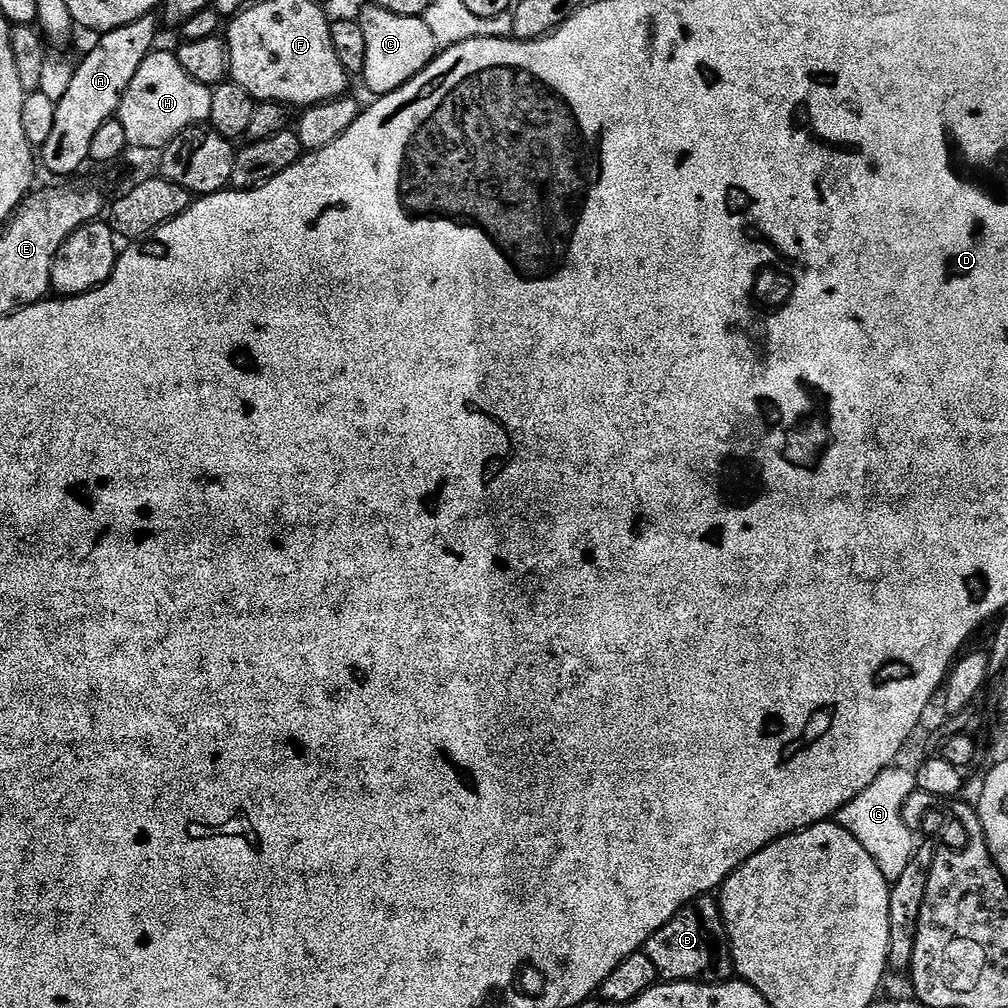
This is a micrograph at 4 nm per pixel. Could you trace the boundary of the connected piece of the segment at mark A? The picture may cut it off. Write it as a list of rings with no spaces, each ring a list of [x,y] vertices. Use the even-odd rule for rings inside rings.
[[[159,15],[143,16],[118,30],[110,30],[99,37],[100,40],[84,56],[84,61],[75,65],[70,86],[66,94],[56,101],[54,110],[54,130],[50,138],[39,149],[38,156],[44,159],[44,168],[56,178],[72,178],[83,164],[89,163],[90,145],[97,130],[119,113],[126,90],[138,74],[138,66],[157,47],[156,31],[162,28]]]

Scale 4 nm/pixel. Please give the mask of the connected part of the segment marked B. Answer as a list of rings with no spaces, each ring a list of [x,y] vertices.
[[[715,895],[700,896],[687,904],[662,930],[648,939],[646,951],[650,962],[654,962],[656,975],[661,981],[695,980],[705,984],[718,984],[733,979],[732,951],[728,931],[720,913]]]

